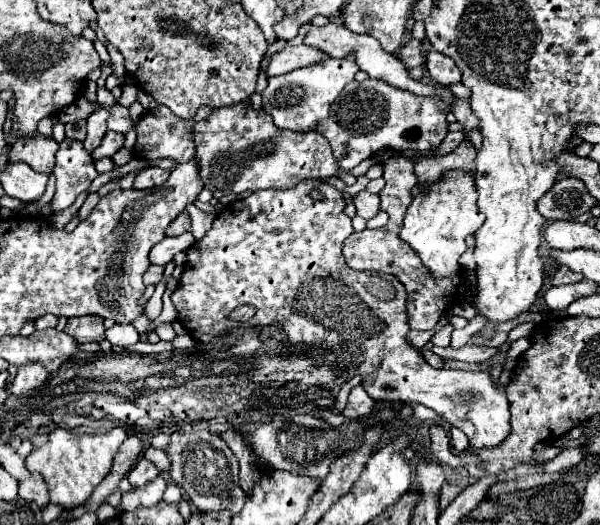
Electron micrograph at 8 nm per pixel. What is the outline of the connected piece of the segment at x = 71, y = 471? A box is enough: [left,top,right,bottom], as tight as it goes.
[26,427,128,509]

